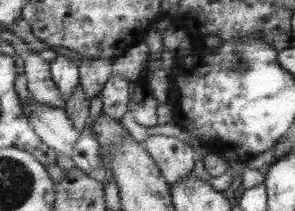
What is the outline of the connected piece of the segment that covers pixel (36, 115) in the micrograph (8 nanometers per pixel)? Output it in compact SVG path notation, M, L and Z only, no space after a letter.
M33 103L34 110L29 116L30 124L46 146L52 147L58 154L71 154L78 144L82 131L69 119L64 108Z

